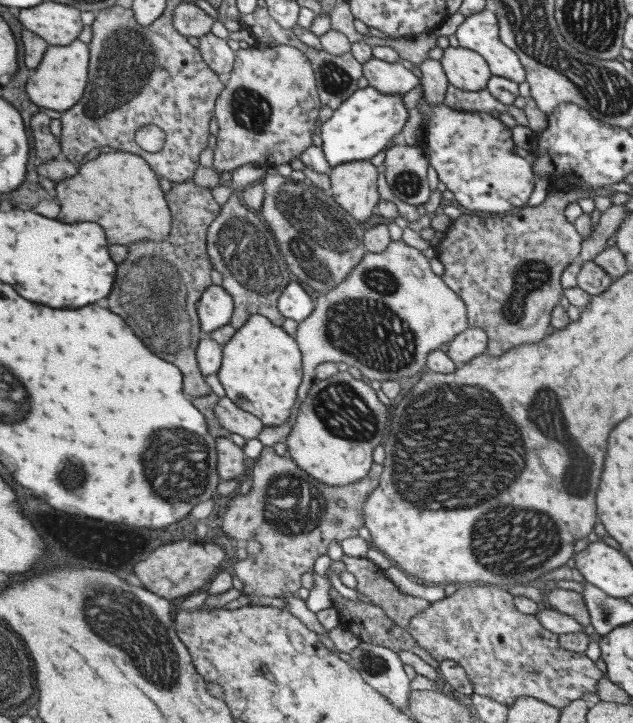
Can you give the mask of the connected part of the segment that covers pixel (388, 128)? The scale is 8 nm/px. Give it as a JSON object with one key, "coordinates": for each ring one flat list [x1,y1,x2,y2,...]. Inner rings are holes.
{"coordinates":[[372,86,358,88,341,101,329,119,319,122,317,133,321,138,321,150,330,168,349,161,366,161,381,152,389,140,399,137,407,122,407,112,401,94,382,93]]}

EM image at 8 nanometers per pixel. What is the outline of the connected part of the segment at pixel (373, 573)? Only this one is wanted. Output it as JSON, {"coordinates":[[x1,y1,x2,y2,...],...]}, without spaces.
{"coordinates":[[342,555,340,560,345,570,355,577,357,594,379,607,399,629,405,631,409,619,429,607,427,601,397,591,397,587,384,575,384,570,365,557]]}

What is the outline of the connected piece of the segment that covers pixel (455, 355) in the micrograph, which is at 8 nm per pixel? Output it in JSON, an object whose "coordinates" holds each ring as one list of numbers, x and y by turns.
{"coordinates":[[466,328,450,340,445,353,456,365,461,365,476,358,487,346,487,335,480,328]]}

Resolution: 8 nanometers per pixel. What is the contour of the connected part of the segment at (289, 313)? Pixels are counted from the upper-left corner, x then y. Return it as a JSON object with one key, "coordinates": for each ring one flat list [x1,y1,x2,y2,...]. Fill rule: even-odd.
{"coordinates":[[289,281,279,295,276,307,281,316,298,323,309,316,314,302,298,283]]}

